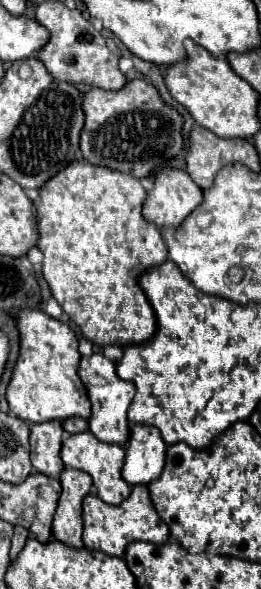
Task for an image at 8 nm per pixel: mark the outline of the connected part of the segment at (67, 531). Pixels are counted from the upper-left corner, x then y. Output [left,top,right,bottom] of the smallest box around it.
[52,467,92,549]

